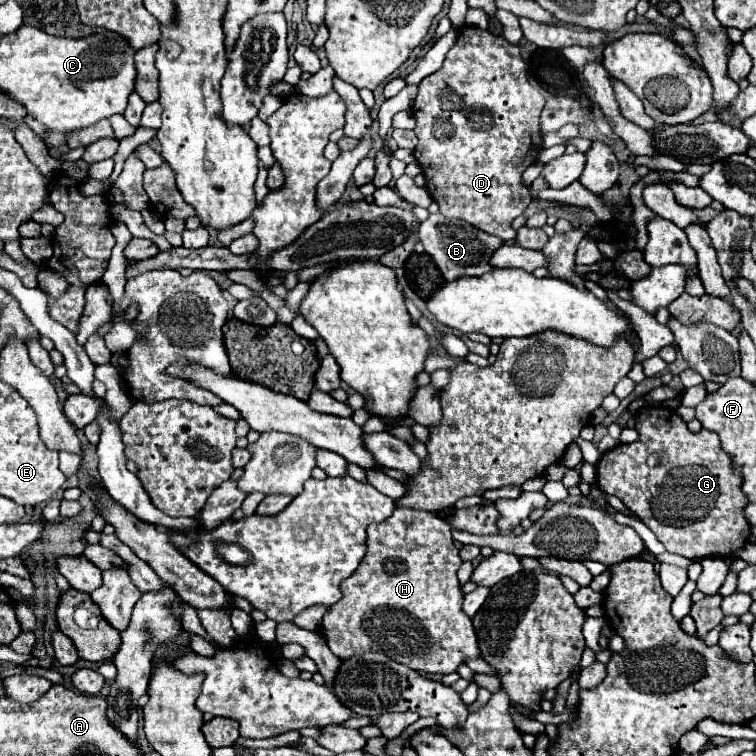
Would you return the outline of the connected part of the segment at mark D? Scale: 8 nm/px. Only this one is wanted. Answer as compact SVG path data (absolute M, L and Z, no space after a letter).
M474 25L462 27L454 47L446 53L444 65L418 83L418 93L412 105L412 115L416 119L414 133L418 137L414 157L424 169L426 189L440 205L444 217L462 219L502 241L512 241L516 237L512 221L522 215L532 201L528 187L522 183L522 173L542 151L542 107L544 97L528 83L520 49L508 43L502 35L494 37L494 33Z

